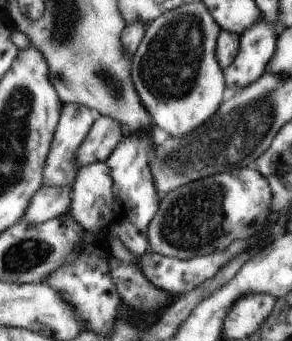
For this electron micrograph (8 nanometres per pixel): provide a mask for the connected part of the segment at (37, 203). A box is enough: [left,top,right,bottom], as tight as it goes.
[24,186,72,226]

